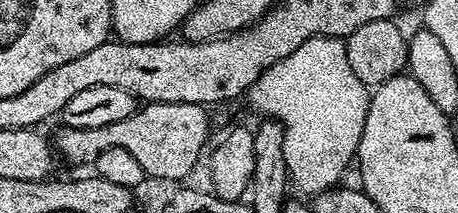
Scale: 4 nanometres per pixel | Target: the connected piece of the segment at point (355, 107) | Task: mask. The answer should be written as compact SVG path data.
M313 36L310 40L304 41L298 49L288 54L288 57L284 57L280 61L276 61L268 69L264 69L259 79L251 85L248 90L248 98L250 97L250 103L259 111L259 116L269 117L271 119L277 119L282 124L284 129L284 161L286 162L286 169L290 172L291 180L302 191L307 191L307 196L313 197L320 194L322 191L326 191L329 187L335 186L339 182L338 179L346 171L346 166L355 162L358 154L358 146L360 145L360 137L364 133L364 121L366 120L366 114L370 108L371 92L362 84L360 77L356 77L356 73L352 73L352 65L348 65L348 53L346 52L345 42L341 38L336 36Z

